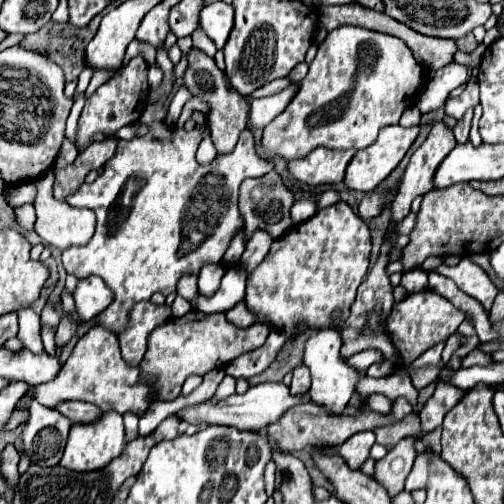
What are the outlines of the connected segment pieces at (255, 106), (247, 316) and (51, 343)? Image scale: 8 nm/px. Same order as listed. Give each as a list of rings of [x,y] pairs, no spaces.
[[[291,81],[283,91],[275,95],[253,99],[251,101],[251,127],[259,129],[259,127],[269,125],[289,105],[289,101],[297,95],[297,91],[299,91],[299,83]]]
[[[245,303],[235,305],[235,307],[233,307],[231,311],[227,311],[225,315],[227,315],[227,319],[229,319],[231,323],[235,323],[237,327],[247,327],[247,325],[257,323],[257,321],[261,319],[261,317],[257,317],[257,315],[249,313],[249,309],[245,309]]]
[[[41,329],[41,337],[43,337],[43,347],[49,355],[57,355],[57,347],[55,347],[55,331],[51,329]]]

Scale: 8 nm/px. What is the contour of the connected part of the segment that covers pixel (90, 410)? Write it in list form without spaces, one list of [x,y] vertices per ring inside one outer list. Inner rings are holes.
[[[65,401],[57,409],[71,423],[83,423],[83,425],[87,425],[89,421],[97,421],[97,417],[101,417],[101,409],[97,409],[95,405],[83,403],[83,401]]]

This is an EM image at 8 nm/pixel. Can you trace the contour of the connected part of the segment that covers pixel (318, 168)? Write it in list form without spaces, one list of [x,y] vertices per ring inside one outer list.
[[[317,147],[303,159],[289,161],[289,171],[293,177],[307,185],[325,185],[325,183],[341,183],[345,177],[345,169],[357,151],[347,149],[327,149]]]

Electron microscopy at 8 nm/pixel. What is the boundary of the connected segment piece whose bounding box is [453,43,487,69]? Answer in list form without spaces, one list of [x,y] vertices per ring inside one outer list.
[[[480,43],[470,54],[459,51],[457,57],[453,57],[453,63],[461,63],[461,65],[465,65],[469,69],[479,68],[485,49],[487,49],[487,47],[483,43]]]

